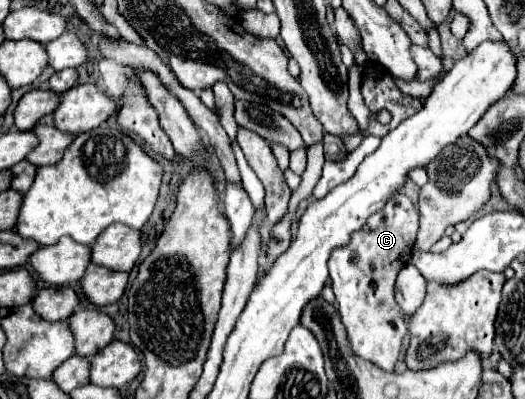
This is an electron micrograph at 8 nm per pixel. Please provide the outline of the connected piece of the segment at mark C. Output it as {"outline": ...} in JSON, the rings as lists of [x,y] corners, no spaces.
{"outline":[[[396,194],[370,222],[358,232],[348,246],[334,250],[328,268],[340,320],[346,326],[348,342],[354,354],[384,372],[394,372],[400,358],[406,322],[394,302],[394,282],[404,264],[408,264],[418,230],[418,210],[404,194]]]}

